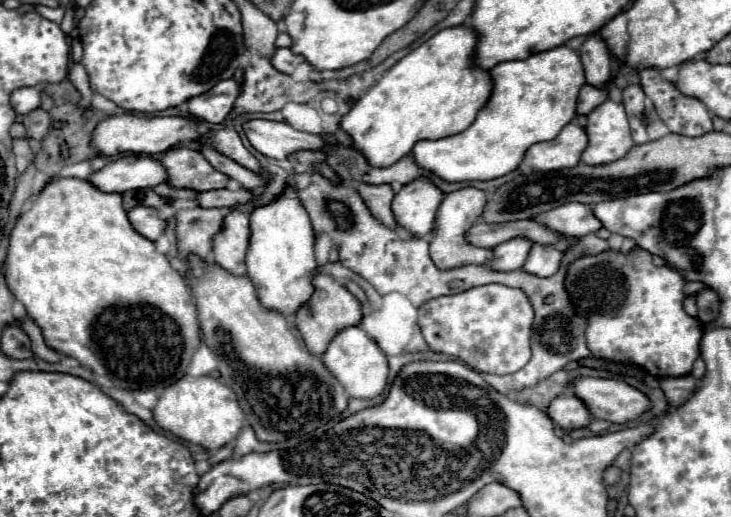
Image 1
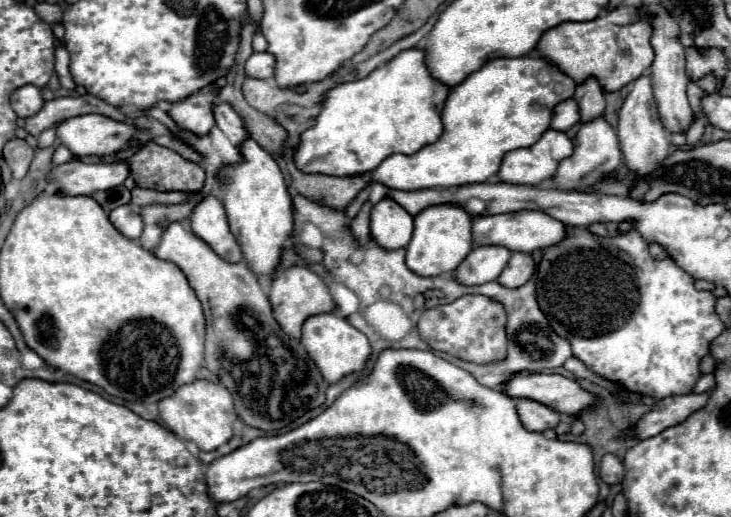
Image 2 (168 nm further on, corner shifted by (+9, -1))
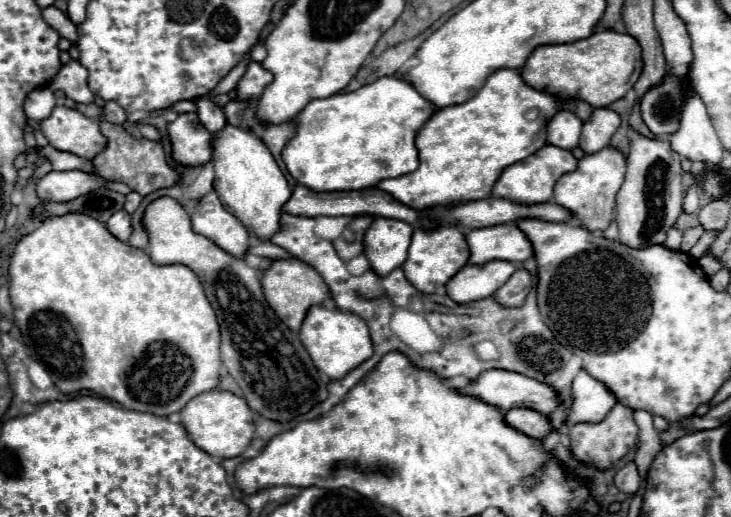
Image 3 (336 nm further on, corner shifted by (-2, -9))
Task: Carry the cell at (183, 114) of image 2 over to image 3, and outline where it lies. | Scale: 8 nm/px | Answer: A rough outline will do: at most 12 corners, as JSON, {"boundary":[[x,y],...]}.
{"boundary":[[196,113],[168,125],[172,157],[182,165],[212,159],[214,135]]}

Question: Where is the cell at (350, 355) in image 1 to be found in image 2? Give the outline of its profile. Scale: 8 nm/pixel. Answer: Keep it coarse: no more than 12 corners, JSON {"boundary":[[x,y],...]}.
{"boundary":[[335,313],[311,315],[301,345],[327,383],[361,371],[367,337]]}

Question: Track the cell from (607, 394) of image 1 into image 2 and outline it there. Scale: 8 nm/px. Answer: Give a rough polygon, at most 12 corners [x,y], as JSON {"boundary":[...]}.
{"boundary":[[517,373],[501,391],[575,415],[595,403],[563,375]]}

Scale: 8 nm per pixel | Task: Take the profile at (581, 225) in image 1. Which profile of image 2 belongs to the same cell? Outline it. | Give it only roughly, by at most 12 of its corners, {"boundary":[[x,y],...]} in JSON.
{"boundary":[[543,211],[477,217],[475,245],[531,253],[565,237]]}

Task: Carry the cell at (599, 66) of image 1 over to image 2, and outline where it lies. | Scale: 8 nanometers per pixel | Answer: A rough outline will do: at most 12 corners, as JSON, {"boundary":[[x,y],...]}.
{"boundary":[[595,79],[579,85],[573,99],[581,123],[605,113],[603,89]]}

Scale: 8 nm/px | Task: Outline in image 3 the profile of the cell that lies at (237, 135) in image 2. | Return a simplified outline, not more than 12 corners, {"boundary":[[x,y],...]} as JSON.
{"boundary":[[208,97],[196,99],[200,123],[218,133],[226,127],[224,109]]}

